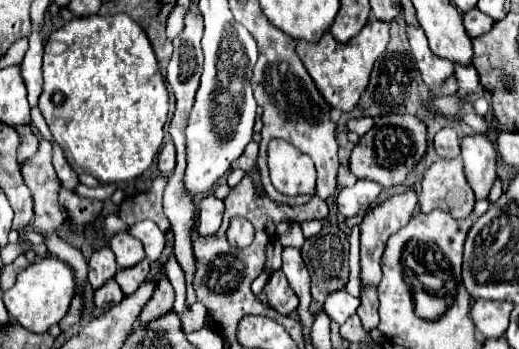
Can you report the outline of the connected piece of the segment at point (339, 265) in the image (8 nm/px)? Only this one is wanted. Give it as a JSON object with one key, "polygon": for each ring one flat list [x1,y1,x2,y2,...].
{"polygon":[[325,222,317,236,305,240,305,244,301,246,301,254,303,254,305,266,311,274,311,294,315,294,315,296,311,296,313,302,323,304,331,292,335,292,347,284,347,278,349,278,349,262,347,262,349,240,347,240,347,234,337,224]]}

